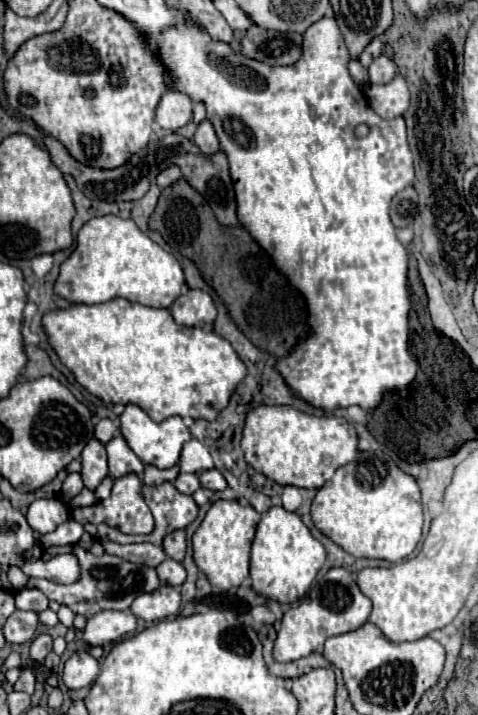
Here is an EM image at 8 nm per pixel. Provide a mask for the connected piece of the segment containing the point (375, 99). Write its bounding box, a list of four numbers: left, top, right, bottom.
[366,75,408,119]

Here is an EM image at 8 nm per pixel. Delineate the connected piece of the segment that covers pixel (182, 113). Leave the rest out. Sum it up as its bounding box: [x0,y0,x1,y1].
[156,89,194,131]

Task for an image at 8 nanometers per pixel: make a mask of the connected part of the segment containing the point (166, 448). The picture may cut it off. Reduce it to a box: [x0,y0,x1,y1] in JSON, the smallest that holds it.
[120,405,192,469]

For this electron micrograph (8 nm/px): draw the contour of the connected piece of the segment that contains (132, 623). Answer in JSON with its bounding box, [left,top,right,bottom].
[82,611,136,647]

